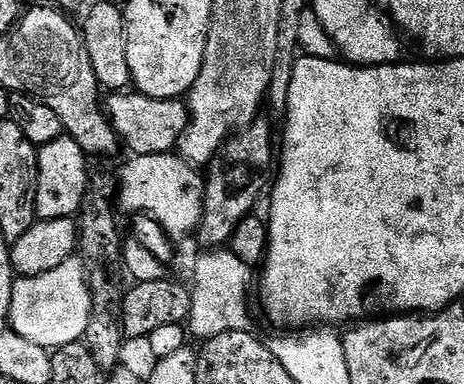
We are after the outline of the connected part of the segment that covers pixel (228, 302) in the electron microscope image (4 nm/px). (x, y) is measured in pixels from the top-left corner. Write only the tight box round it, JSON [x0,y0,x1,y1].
[186,249,254,341]

